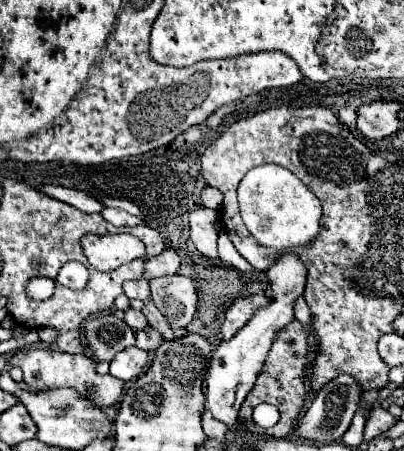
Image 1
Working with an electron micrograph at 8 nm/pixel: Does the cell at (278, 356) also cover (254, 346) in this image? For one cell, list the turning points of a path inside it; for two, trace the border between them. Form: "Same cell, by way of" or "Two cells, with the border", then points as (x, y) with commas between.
Two cells, with the border (253, 389), (257, 377), (262, 371), (264, 362), (267, 360), (269, 351), (273, 346), (273, 341), (278, 337), (281, 329), (286, 328), (294, 320)

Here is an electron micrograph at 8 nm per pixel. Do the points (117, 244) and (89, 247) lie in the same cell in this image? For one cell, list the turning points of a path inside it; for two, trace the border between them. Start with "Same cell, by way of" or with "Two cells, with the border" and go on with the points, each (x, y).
Same cell, by way of (90, 248)

